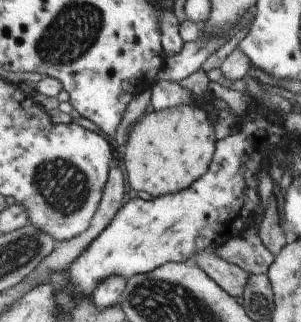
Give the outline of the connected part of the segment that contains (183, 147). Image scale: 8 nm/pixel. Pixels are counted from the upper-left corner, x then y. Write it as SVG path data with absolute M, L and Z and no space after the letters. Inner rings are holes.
M197 104L171 106L148 114L143 113L134 122L123 150L121 164L125 168L127 184L132 190L147 192L152 197L187 188L205 174L218 136L213 128L211 113L208 114Z

